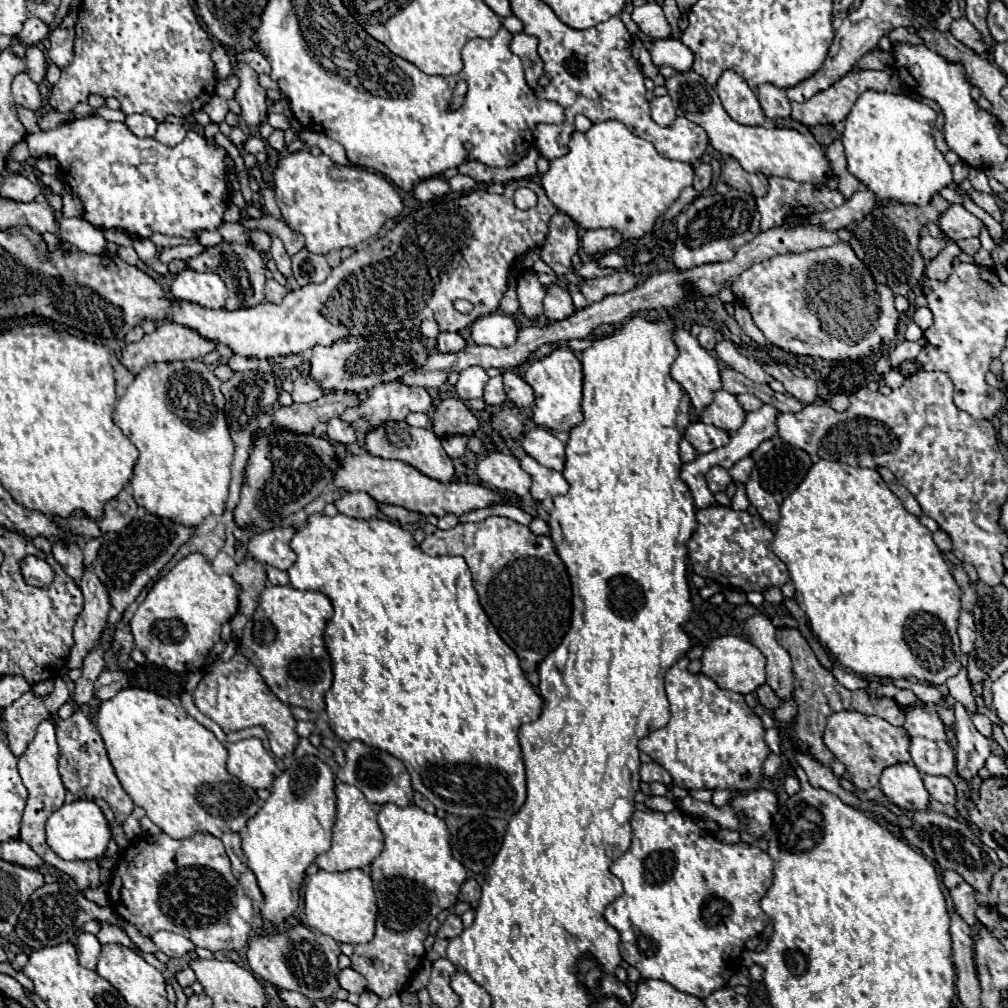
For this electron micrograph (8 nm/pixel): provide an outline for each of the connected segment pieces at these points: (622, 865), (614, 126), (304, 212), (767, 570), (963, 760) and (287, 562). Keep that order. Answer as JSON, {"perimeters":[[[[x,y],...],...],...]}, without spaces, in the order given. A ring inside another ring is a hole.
{"perimeters":[[[[647,810],[647,812],[635,812],[633,818],[631,818],[631,828],[633,828],[633,838],[631,838],[631,846],[629,850],[617,858],[613,864],[611,864],[611,872],[623,882],[623,896],[617,898],[615,902],[611,902],[605,910],[605,920],[621,934],[621,958],[637,968],[641,972],[641,978],[647,978],[647,980],[665,980],[669,984],[673,984],[673,988],[677,988],[679,992],[685,992],[685,994],[691,994],[691,996],[697,996],[701,1000],[705,1000],[711,992],[715,992],[717,988],[723,988],[727,984],[727,980],[737,972],[737,966],[739,966],[739,956],[745,948],[745,942],[749,938],[757,938],[763,928],[769,924],[769,918],[767,914],[759,908],[759,902],[761,898],[767,894],[767,888],[771,884],[771,878],[773,878],[773,860],[769,858],[767,852],[763,852],[761,848],[757,846],[751,846],[747,842],[739,842],[739,844],[721,844],[719,840],[715,840],[709,832],[701,830],[697,824],[695,824],[695,818],[681,812],[681,810],[673,810],[669,814],[663,814],[663,812],[653,812],[653,810]]],[[[615,120],[593,124],[585,134],[575,132],[569,146],[569,154],[551,162],[549,170],[543,174],[541,184],[547,192],[547,198],[557,206],[557,210],[571,216],[583,230],[613,228],[621,232],[625,242],[639,240],[641,236],[655,230],[657,218],[667,212],[683,188],[693,184],[691,164],[659,156],[651,142],[633,136],[621,122]]],[[[309,150],[279,158],[273,168],[273,192],[285,224],[305,236],[305,248],[327,254],[345,246],[359,246],[375,238],[381,226],[401,214],[403,202],[393,184],[381,174],[361,166],[341,166],[329,156],[313,156]]],[[[713,504],[697,512],[697,522],[699,526],[687,544],[689,562],[695,574],[725,588],[741,588],[743,592],[763,592],[769,586],[781,588],[785,582],[789,582],[787,566],[771,550],[773,530],[761,518]]],[[[955,702],[953,710],[957,718],[957,774],[969,782],[973,780],[973,776],[977,776],[977,770],[985,766],[985,760],[991,754],[991,746],[989,740],[975,730],[963,704]]],[[[283,526],[269,532],[253,534],[249,540],[249,554],[259,562],[271,564],[279,570],[289,570],[297,560],[295,552],[289,546],[295,532],[295,526]]]]}

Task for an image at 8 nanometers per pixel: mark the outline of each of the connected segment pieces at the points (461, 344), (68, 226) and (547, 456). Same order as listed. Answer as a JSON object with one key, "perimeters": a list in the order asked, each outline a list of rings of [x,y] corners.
{"perimeters":[[[[441,332],[437,336],[437,350],[439,352],[461,352],[461,348],[465,348],[467,342],[463,340],[461,334],[449,334],[449,332]]],[[[61,216],[57,236],[61,240],[77,246],[81,252],[87,252],[87,254],[101,254],[105,250],[103,232],[83,218]]],[[[531,428],[523,436],[523,448],[525,452],[535,458],[541,466],[563,470],[565,464],[565,446],[545,428]]]]}

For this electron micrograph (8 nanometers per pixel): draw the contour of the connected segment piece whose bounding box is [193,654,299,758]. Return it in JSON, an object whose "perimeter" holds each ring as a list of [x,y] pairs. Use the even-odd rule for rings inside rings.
{"perimeter":[[[235,654],[227,662],[221,662],[221,660],[215,662],[211,670],[205,672],[193,698],[195,698],[195,706],[213,722],[217,722],[225,734],[243,730],[249,726],[261,726],[269,738],[271,752],[277,758],[291,756],[299,742],[291,708],[283,704],[277,696],[273,696],[273,692],[267,688],[267,684],[259,676],[257,668],[243,654]]]}

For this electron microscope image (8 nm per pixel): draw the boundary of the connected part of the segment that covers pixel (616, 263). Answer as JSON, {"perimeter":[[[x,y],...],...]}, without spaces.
{"perimeter":[[[607,252],[605,256],[599,258],[599,264],[609,266],[609,268],[619,268],[619,266],[625,266],[625,258],[617,252]]]}

